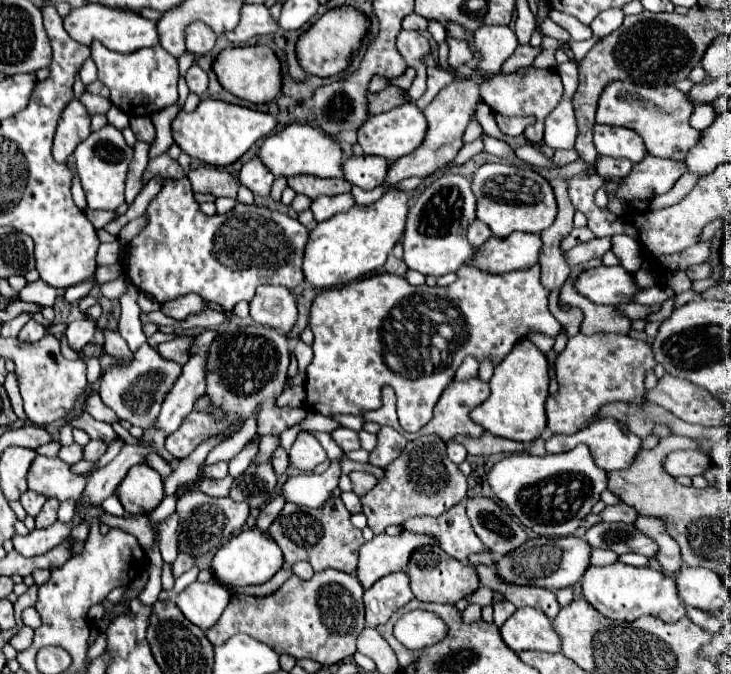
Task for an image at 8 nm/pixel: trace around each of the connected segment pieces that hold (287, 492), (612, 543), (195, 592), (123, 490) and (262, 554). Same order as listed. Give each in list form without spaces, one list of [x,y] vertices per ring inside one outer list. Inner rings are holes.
[[[334,460],[330,468],[322,474],[296,474],[282,484],[282,494],[288,502],[320,508],[332,496],[332,490],[338,486],[340,478],[340,460]]]
[[[600,522],[600,524],[592,526],[590,530],[586,530],[584,540],[592,548],[608,548],[616,554],[636,552],[636,554],[644,554],[648,558],[654,558],[656,552],[658,552],[658,546],[648,536],[638,532],[634,528],[634,524]]]
[[[192,582],[176,596],[176,606],[182,610],[182,614],[202,630],[216,624],[228,602],[230,592],[218,582]]]
[[[140,464],[136,468],[130,468],[116,494],[128,514],[148,514],[160,506],[164,498],[164,484],[154,468]]]
[[[258,528],[244,530],[230,538],[214,556],[212,570],[220,584],[224,586],[252,586],[252,584],[264,584],[268,582],[280,568],[284,566],[284,558],[280,552],[280,546]]]

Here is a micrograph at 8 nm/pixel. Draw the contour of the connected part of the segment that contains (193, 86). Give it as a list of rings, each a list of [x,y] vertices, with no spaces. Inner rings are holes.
[[[192,64],[188,68],[188,72],[186,72],[186,82],[188,82],[190,92],[204,94],[206,92],[206,86],[208,86],[208,74],[198,64]]]

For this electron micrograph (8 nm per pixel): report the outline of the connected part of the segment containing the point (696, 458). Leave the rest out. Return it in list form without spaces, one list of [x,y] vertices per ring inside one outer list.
[[[676,450],[672,452],[664,466],[668,470],[670,476],[678,478],[678,476],[696,476],[696,474],[704,474],[712,464],[710,454],[698,452],[698,450]]]

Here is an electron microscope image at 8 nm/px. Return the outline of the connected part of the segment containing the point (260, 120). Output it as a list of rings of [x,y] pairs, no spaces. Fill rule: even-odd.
[[[212,98],[202,100],[194,112],[180,110],[172,120],[172,136],[174,142],[180,146],[180,150],[212,166],[228,166],[236,162],[258,140],[270,136],[274,128],[276,120],[266,112],[250,110],[246,106],[236,106]]]

